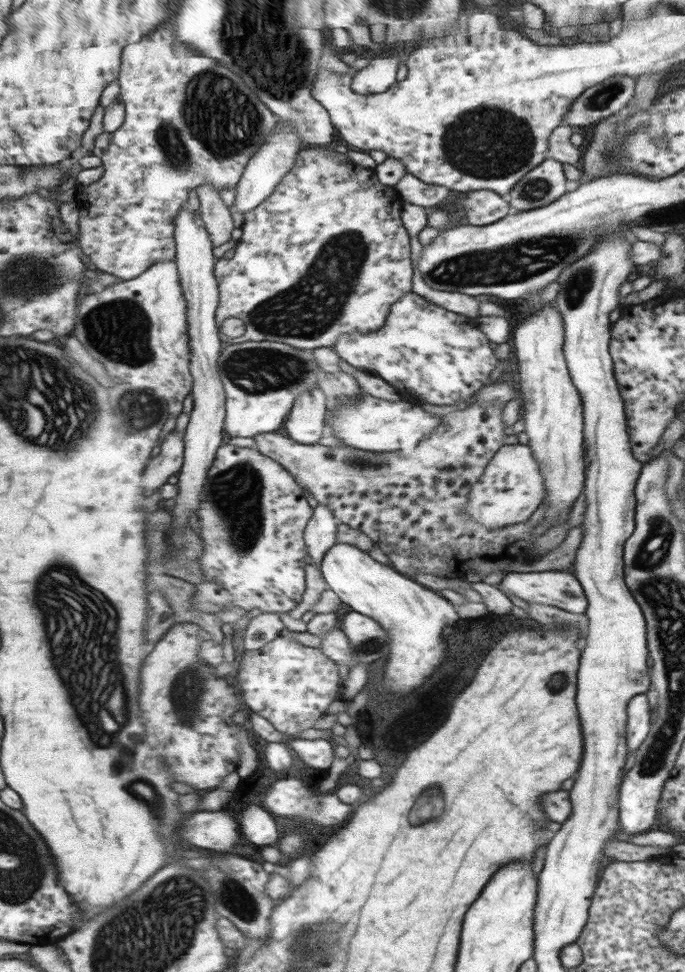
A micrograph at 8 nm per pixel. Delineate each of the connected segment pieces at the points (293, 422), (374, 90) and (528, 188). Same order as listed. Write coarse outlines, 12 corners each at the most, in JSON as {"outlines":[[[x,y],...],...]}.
{"outlines":[[[308,390],[287,421],[290,437],[318,444],[326,436],[328,396]],[[404,56],[370,60],[354,74],[362,96],[386,92],[396,82]],[[550,156],[522,177],[514,212],[548,206],[566,194],[562,164]]]}

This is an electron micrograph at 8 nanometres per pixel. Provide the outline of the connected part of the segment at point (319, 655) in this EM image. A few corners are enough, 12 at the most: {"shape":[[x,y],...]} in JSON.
{"shape":[[294,636],[247,650],[236,680],[284,734],[342,699],[339,662]]}

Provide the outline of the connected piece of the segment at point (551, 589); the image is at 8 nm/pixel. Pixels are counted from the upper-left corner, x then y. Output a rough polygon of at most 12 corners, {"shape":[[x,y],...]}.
{"shape":[[512,571],[496,586],[505,595],[574,614],[590,606],[570,572]]}

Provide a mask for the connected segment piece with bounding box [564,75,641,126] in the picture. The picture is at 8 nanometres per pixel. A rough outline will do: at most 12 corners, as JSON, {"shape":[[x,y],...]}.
{"shape":[[615,75],[586,89],[564,118],[588,126],[624,109],[636,76]]}

